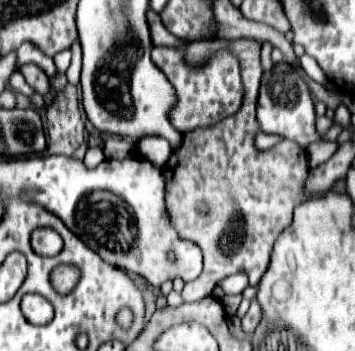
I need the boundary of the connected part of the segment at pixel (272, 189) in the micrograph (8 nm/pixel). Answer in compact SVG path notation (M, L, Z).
M255 39L193 41L183 49L187 51L189 61L199 63L221 47L233 49L241 59L245 87L243 105L233 117L227 117L213 127L185 133L183 145L179 151L173 151L163 169L167 177L167 209L173 227L181 237L197 243L205 257L203 273L183 287L181 297L189 303L207 297L219 279L239 271L247 273L249 285L259 285L269 267L273 243L293 221L293 209L305 201L325 197L325 193L305 191L309 161L303 147L287 139L267 151L257 151L253 145L253 139L259 133L255 109L263 75L259 63L261 43Z

